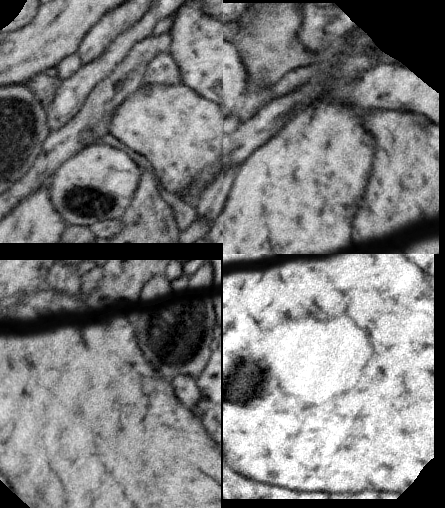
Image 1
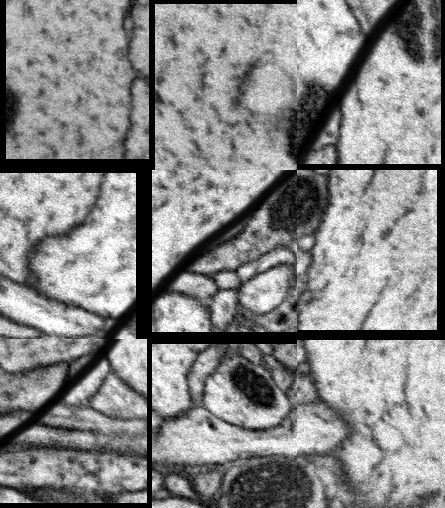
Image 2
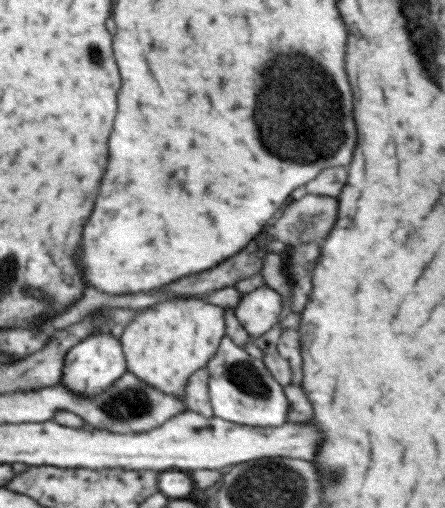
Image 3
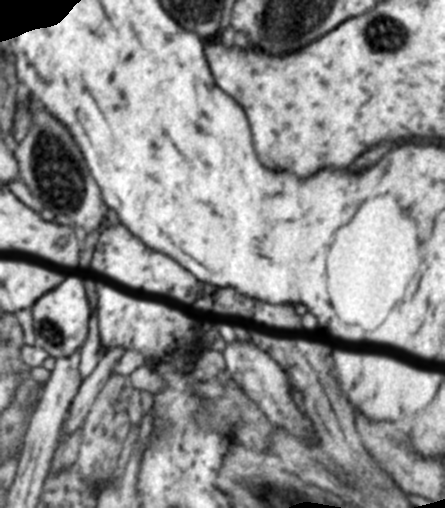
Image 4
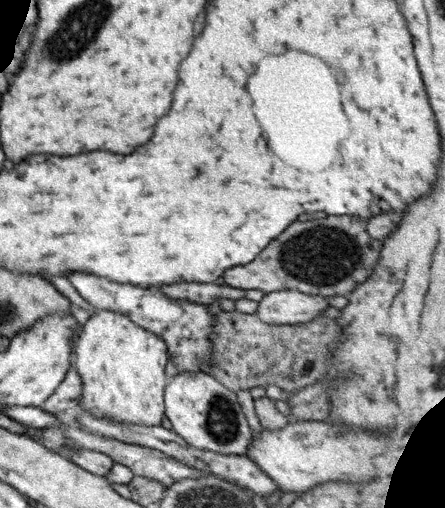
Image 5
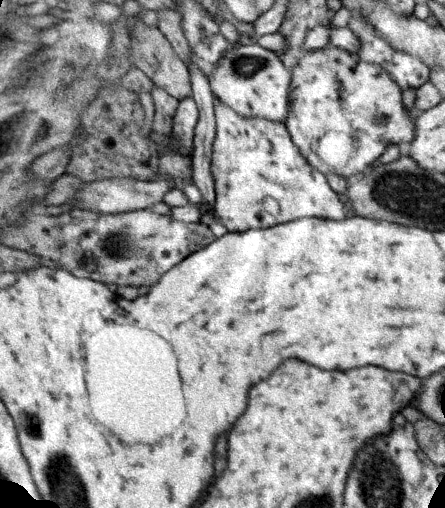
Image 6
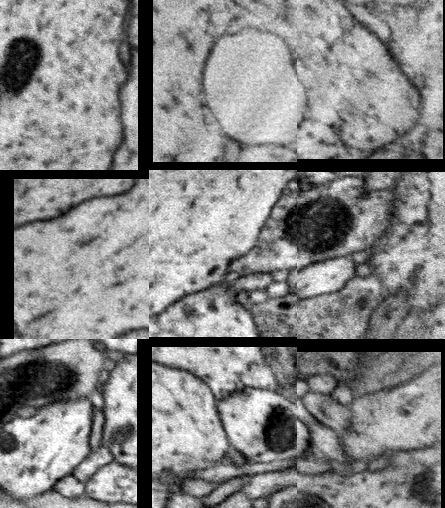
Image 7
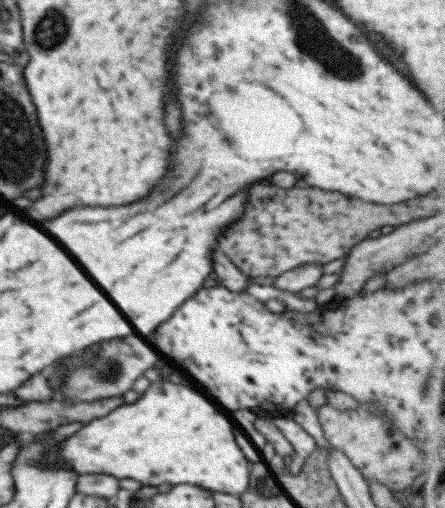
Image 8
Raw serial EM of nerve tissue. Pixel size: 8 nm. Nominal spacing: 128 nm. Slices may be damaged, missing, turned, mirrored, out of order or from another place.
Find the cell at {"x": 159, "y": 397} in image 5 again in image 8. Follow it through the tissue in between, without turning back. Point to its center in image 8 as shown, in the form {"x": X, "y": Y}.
{"x": 173, "y": 434}

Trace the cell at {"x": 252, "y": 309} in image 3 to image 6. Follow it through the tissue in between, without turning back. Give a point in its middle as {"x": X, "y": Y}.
{"x": 115, "y": 194}

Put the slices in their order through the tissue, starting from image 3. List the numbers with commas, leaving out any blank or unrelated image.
3, 2, 1, 5, 7, 6, 4, 8

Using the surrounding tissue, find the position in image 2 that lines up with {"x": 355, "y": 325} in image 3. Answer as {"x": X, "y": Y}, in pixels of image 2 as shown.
{"x": 339, "y": 309}

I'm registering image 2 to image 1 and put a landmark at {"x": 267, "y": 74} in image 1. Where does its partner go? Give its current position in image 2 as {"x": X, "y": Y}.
{"x": 56, "y": 353}

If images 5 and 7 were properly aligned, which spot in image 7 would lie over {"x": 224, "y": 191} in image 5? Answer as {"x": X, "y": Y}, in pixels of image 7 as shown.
{"x": 204, "y": 191}

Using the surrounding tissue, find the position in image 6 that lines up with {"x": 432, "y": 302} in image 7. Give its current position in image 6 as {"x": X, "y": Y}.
{"x": 45, "y": 131}

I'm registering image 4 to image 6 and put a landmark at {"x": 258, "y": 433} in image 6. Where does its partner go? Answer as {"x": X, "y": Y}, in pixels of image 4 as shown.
{"x": 340, "y": 124}

